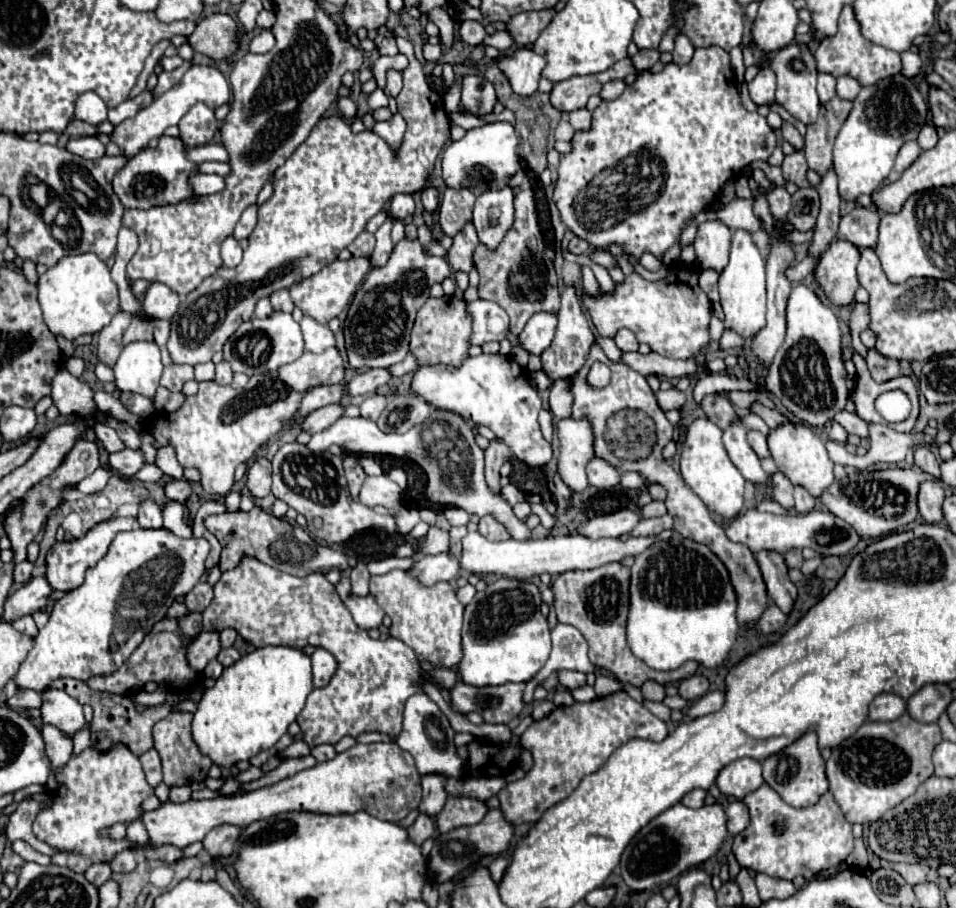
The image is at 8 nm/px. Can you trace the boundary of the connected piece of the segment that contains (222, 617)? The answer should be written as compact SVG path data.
M243 558L243 562L235 570L221 574L221 580L213 586L213 590L215 590L215 596L203 612L203 630L221 632L225 628L233 628L247 644L255 648L263 648L263 646L299 648L299 646L309 644L309 646L325 648L335 656L337 670L331 682L323 688L311 690L311 694L307 696L305 708L297 716L297 724L309 748L315 748L319 744L335 746L343 736L357 738L363 732L383 732L383 734L389 734L391 738L397 738L397 734L401 732L401 722L403 722L403 704L407 702L409 696L423 692L425 674L431 676L431 684L445 690L451 690L457 684L457 674L451 668L433 668L431 672L425 672L415 652L409 646L405 646L401 640L369 638L369 634L353 622L353 616L345 608L339 594L335 592L335 586L321 572L313 572L299 578L299 576L279 572L255 558Z

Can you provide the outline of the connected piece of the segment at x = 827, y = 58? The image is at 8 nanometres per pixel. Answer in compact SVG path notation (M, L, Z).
M845 6L841 16L839 16L839 30L835 36L825 38L819 42L819 48L815 50L815 60L817 60L817 70L827 72L835 78L839 76L851 76L855 78L861 86L867 84L877 84L879 80L887 76L895 76L901 70L901 58L897 52L877 46L869 42L867 38L861 36L859 22L855 20L855 12L851 6Z

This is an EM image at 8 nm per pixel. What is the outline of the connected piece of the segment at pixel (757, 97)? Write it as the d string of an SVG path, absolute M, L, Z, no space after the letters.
M759 68L759 74L749 82L749 94L755 104L775 102L775 72L771 68Z

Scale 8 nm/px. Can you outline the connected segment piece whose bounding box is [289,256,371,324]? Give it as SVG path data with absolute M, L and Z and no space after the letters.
M353 256L351 260L345 260L345 262L343 260L335 260L329 266L325 266L319 274L295 282L289 288L289 292L291 292L291 298L293 298L295 306L299 306L305 316L315 318L319 324L327 324L331 318L339 316L343 312L343 308L349 306L357 286L361 284L361 280L365 278L365 274L369 270L371 270L369 258L355 258Z

